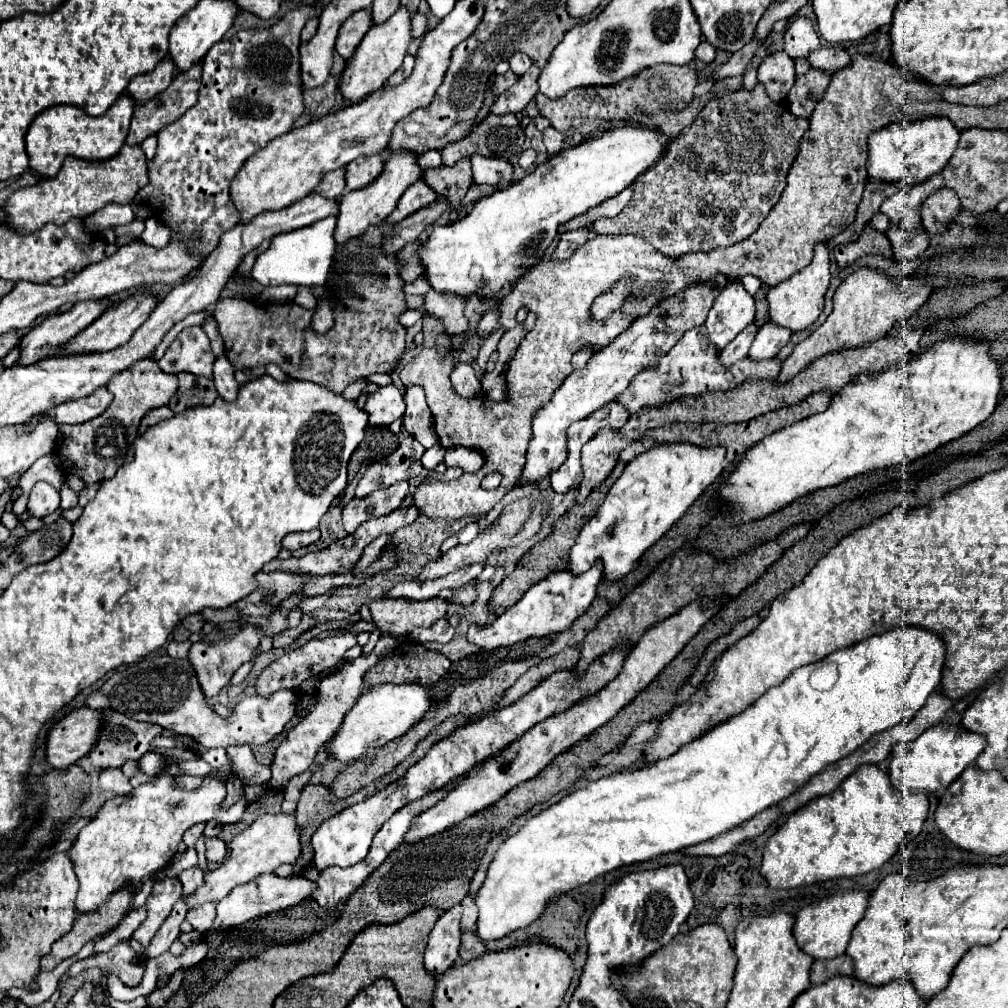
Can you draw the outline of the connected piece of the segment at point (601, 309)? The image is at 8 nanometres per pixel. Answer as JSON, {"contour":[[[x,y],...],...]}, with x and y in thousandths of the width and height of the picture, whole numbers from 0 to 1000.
{"contour":[[[615,278],[613,286],[609,286],[607,290],[601,290],[601,294],[591,296],[591,302],[587,302],[587,315],[589,317],[597,317],[599,313],[603,313],[603,310],[609,310],[611,306],[615,306],[619,292],[623,292],[623,278]]]}

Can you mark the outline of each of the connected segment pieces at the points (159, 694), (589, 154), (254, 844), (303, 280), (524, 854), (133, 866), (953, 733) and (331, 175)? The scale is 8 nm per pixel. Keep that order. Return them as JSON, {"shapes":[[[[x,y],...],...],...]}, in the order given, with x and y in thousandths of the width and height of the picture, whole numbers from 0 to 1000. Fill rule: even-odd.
{"shapes":[[[[169,651],[145,653],[129,659],[123,667],[113,667],[99,683],[109,690],[111,704],[131,710],[141,716],[157,718],[173,728],[190,730],[202,742],[226,742],[230,738],[258,740],[280,726],[284,716],[294,706],[294,688],[290,685],[278,685],[268,690],[248,690],[236,696],[228,712],[218,712],[204,698],[204,692],[196,681],[194,667],[187,655],[175,655]]],[[[637,125],[601,129],[587,139],[583,137],[573,145],[554,151],[544,161],[536,163],[528,173],[520,175],[516,181],[508,181],[504,187],[492,188],[490,192],[476,196],[466,208],[466,212],[452,218],[450,222],[431,224],[423,240],[419,240],[415,246],[415,258],[421,264],[421,274],[425,276],[427,284],[438,292],[446,290],[458,296],[474,294],[482,298],[492,296],[498,288],[506,288],[526,268],[526,264],[532,264],[538,258],[540,248],[546,244],[558,222],[562,222],[569,214],[583,210],[599,198],[613,194],[635,173],[639,173],[647,163],[651,163],[651,159],[659,155],[655,137],[657,133],[653,129]]],[[[260,808],[254,812],[254,815],[238,825],[230,835],[228,835],[228,847],[224,855],[220,855],[214,863],[208,863],[202,869],[202,879],[196,881],[187,893],[185,899],[192,901],[202,895],[216,895],[224,887],[228,887],[230,881],[248,875],[250,871],[270,865],[278,857],[290,857],[298,849],[298,829],[292,819],[292,808]]],[[[325,214],[313,222],[308,222],[306,226],[296,226],[294,230],[286,230],[282,234],[270,236],[268,246],[256,254],[256,258],[250,266],[250,276],[260,284],[323,282],[327,266],[329,266],[331,246],[333,246],[331,226],[333,226],[333,214]]],[[[891,623],[891,625],[883,625],[883,627],[877,627],[875,631],[865,631],[845,643],[839,643],[839,645],[833,645],[833,647],[827,647],[825,651],[821,651],[817,657],[810,657],[810,659],[802,659],[802,661],[796,661],[792,663],[790,669],[786,669],[782,675],[778,675],[774,681],[770,683],[764,683],[758,690],[754,690],[742,704],[738,704],[734,710],[728,710],[726,714],[706,722],[704,726],[700,726],[698,730],[694,730],[692,734],[681,738],[679,742],[675,742],[669,750],[661,752],[661,754],[655,754],[647,760],[637,760],[633,764],[623,764],[623,766],[613,766],[613,768],[607,768],[607,770],[601,770],[601,772],[595,772],[591,776],[585,776],[581,782],[577,784],[569,784],[567,788],[562,788],[556,796],[548,798],[546,802],[534,806],[532,810],[528,810],[520,819],[516,819],[516,823],[512,827],[508,827],[506,831],[502,831],[502,835],[494,841],[494,845],[490,847],[490,853],[486,855],[484,863],[482,863],[482,873],[478,875],[470,895],[474,899],[474,915],[472,915],[472,927],[484,935],[484,933],[496,933],[504,927],[508,927],[510,923],[518,923],[522,919],[526,919],[528,915],[532,915],[538,907],[540,907],[540,901],[556,891],[558,887],[577,879],[577,877],[583,877],[587,873],[591,873],[593,869],[599,869],[601,865],[607,865],[615,859],[625,859],[625,857],[633,857],[633,855],[641,855],[641,853],[647,853],[647,851],[653,851],[657,847],[663,847],[663,845],[673,845],[681,839],[687,839],[687,837],[692,837],[692,835],[698,835],[698,833],[704,833],[706,829],[712,829],[712,827],[718,827],[722,825],[724,821],[732,819],[734,815],[750,810],[752,806],[760,804],[762,800],[774,796],[776,792],[784,790],[788,784],[792,784],[798,776],[802,776],[806,772],[806,768],[813,766],[815,762],[819,762],[821,758],[827,758],[829,754],[841,750],[843,746],[847,746],[851,740],[855,740],[861,732],[865,732],[867,728],[871,726],[877,726],[889,718],[895,718],[895,716],[901,716],[903,712],[907,712],[907,708],[919,698],[921,690],[931,683],[933,679],[933,673],[935,673],[935,663],[937,663],[937,639],[933,633],[929,633],[925,627],[921,625],[915,625],[915,623]]],[[[163,768],[151,772],[131,788],[107,794],[99,802],[97,810],[79,823],[75,837],[67,845],[79,877],[75,903],[95,905],[107,895],[109,887],[121,883],[123,879],[129,879],[135,885],[143,871],[169,857],[177,837],[181,835],[181,827],[188,819],[206,812],[216,812],[222,817],[234,817],[246,800],[244,790],[226,804],[218,802],[222,792],[224,776],[216,774],[212,768],[206,768],[200,780],[192,784],[173,782],[173,772]]],[[[925,720],[913,732],[901,737],[889,738],[885,743],[885,753],[881,767],[885,778],[893,786],[921,786],[927,788],[933,782],[940,782],[960,760],[964,760],[970,748],[976,744],[976,730],[968,730],[952,720],[942,720],[937,724],[935,720]]],[[[335,167],[335,169],[329,169],[329,171],[323,171],[317,179],[317,183],[310,188],[312,192],[317,192],[321,196],[337,196],[341,190],[343,190],[343,179],[341,179],[341,173],[343,169],[341,167]]]]}

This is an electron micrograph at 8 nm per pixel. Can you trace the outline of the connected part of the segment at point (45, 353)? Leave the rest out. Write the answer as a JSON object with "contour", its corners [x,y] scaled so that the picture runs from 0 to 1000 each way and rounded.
{"contour":[[[85,298],[75,300],[63,312],[48,313],[20,337],[20,361],[32,361],[56,351],[60,341],[81,329],[109,304],[107,298]]]}

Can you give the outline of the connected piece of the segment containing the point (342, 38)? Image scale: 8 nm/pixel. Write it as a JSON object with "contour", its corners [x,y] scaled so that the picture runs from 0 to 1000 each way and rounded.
{"contour":[[[357,10],[357,12],[351,12],[349,16],[345,16],[341,20],[341,24],[337,26],[335,30],[335,38],[333,38],[333,44],[331,44],[331,50],[341,58],[345,60],[353,46],[357,44],[357,40],[361,38],[361,34],[367,30],[369,26],[369,18],[365,16],[365,10]]]}

